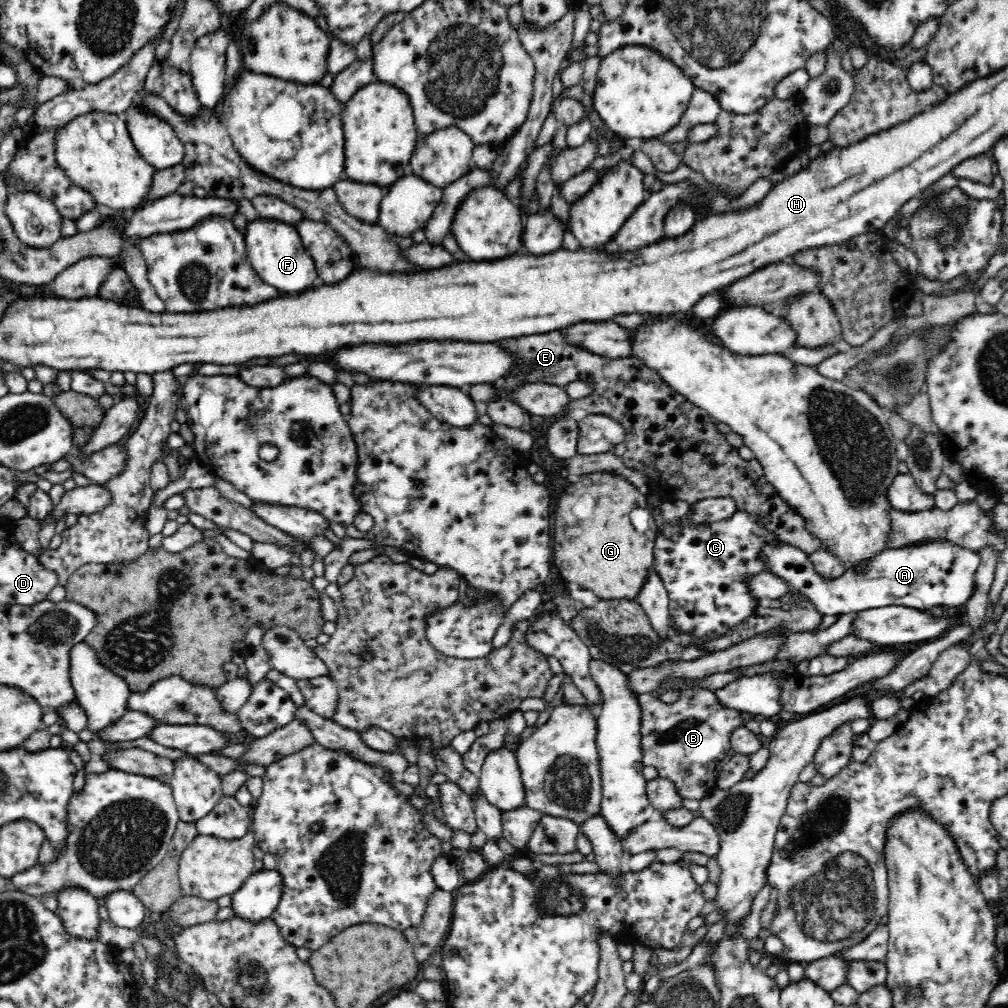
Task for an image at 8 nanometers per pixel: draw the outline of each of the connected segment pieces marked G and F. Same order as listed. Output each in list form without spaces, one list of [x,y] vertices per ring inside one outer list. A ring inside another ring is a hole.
[[[613,471],[585,474],[574,488],[565,488],[554,508],[552,551],[554,566],[568,583],[578,583],[600,600],[637,598],[654,565],[658,529],[651,521],[646,534],[640,534],[630,522],[634,508],[649,508],[646,495]]]
[[[259,216],[248,222],[244,236],[247,261],[267,285],[292,295],[306,290],[318,277],[315,262],[305,249],[295,226]]]

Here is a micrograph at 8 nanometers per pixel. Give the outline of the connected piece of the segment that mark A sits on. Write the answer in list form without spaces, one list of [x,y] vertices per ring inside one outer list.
[[[948,541],[884,550],[876,554],[864,570],[844,571],[836,580],[825,580],[818,575],[809,555],[787,543],[764,546],[761,557],[768,563],[768,571],[784,579],[792,590],[806,596],[822,616],[855,614],[882,606],[908,606],[930,611],[941,605],[946,611],[960,612],[974,594],[975,574],[980,566],[980,554]]]

